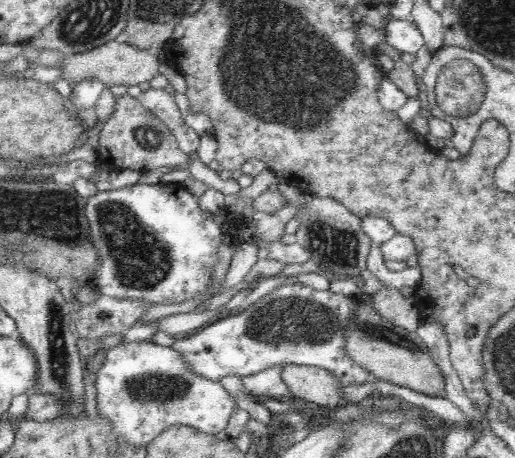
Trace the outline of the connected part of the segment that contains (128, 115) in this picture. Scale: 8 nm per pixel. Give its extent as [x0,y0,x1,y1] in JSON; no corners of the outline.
[97,94,188,173]

